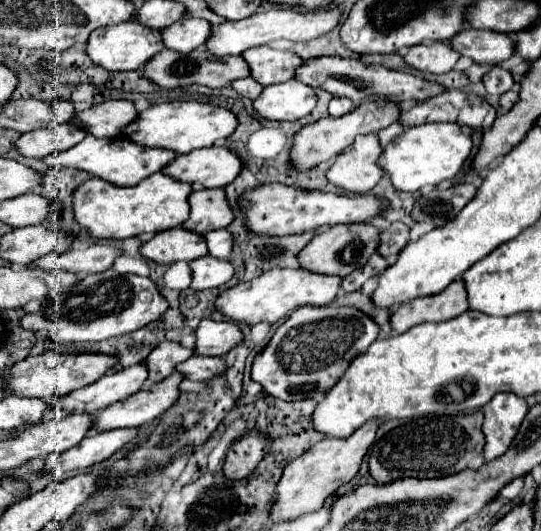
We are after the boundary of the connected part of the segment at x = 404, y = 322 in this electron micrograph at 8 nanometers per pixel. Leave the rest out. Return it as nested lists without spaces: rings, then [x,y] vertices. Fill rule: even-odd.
[[[457,279],[437,295],[419,297],[415,301],[399,305],[399,309],[391,313],[389,321],[395,333],[405,333],[413,325],[449,321],[467,309],[467,293],[463,289],[463,281]]]

